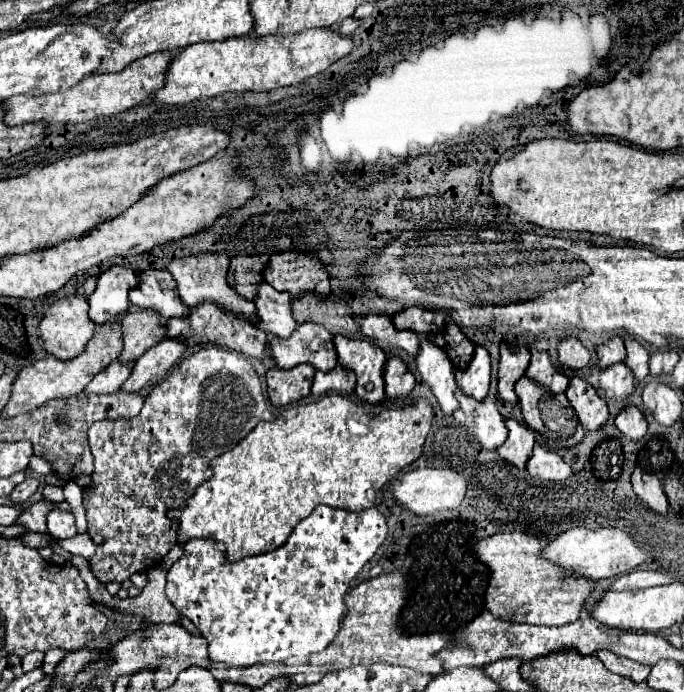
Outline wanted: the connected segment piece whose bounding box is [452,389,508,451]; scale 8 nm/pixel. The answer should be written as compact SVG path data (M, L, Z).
M458 389L456 399L460 407L452 413L452 417L460 421L464 427L472 429L484 449L494 451L498 445L506 441L508 429L492 397L486 397L484 401L476 401L474 397L460 393Z

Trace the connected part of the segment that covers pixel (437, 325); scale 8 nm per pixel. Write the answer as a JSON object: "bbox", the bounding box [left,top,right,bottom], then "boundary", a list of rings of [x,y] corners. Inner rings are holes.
{"bbox":[394,307,444,333],"boundary":[[[406,307],[400,311],[394,319],[394,325],[398,329],[410,329],[414,333],[430,333],[430,331],[442,331],[444,329],[444,315],[428,311],[424,307]]]}

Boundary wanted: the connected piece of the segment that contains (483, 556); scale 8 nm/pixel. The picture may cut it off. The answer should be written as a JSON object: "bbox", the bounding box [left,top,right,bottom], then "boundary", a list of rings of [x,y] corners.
{"bbox":[474,533,596,625],"boundary":[[[496,533],[474,543],[474,553],[490,567],[490,587],[486,591],[486,607],[504,621],[530,625],[566,625],[580,619],[586,599],[596,583],[586,577],[576,577],[568,569],[552,565],[542,557],[544,543],[536,535],[526,533]]]}

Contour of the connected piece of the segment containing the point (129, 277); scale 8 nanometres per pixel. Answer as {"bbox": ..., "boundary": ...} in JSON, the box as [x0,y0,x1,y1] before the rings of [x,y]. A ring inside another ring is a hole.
{"bbox":[88,267,138,325],"boundary":[[[110,267],[98,277],[96,291],[88,297],[90,301],[90,319],[98,325],[108,323],[116,315],[124,315],[130,301],[128,291],[138,283],[136,273],[126,267]]]}

